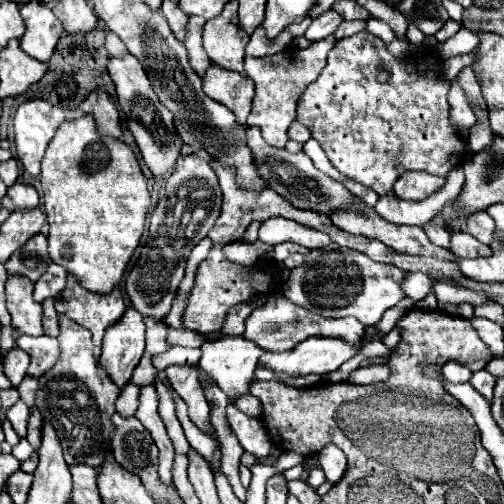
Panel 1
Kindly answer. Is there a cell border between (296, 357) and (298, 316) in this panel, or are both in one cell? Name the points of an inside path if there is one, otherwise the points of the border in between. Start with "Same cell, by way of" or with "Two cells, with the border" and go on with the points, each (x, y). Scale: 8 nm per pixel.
Two cells, with the border (267, 352), (287, 351), (299, 345), (304, 339), (313, 336), (340, 337), (344, 341), (360, 344), (365, 335), (365, 326)

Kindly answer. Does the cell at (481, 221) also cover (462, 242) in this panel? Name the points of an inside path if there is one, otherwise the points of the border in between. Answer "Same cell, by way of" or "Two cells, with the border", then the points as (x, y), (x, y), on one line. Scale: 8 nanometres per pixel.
Two cells, with the border (462, 232), (469, 233), (478, 241), (481, 241), (482, 243), (485, 243), (486, 245), (490, 246)

